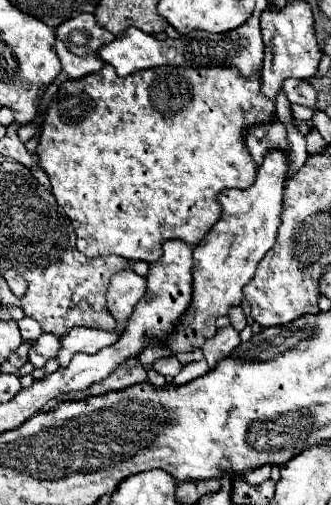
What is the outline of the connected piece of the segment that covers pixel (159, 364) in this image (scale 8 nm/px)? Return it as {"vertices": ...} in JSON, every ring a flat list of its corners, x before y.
{"vertices":[[171,355,171,357,157,359,157,361,153,363,153,369,155,369,157,373,165,375,165,377,175,377,175,375,183,369,183,365,179,363,179,359,177,359,175,355]]}

